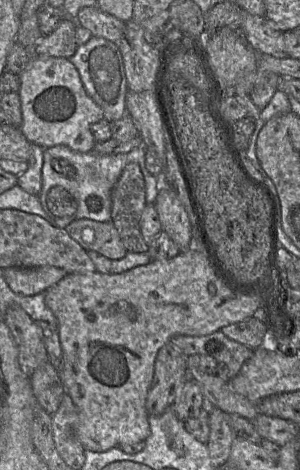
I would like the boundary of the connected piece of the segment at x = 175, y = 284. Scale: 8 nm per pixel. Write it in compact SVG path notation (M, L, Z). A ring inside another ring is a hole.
M192 247L185 252L180 252L172 259L151 260L146 265L140 265L122 273L104 274L97 271L92 273L67 274L63 279L45 291L45 304L57 318L57 331L61 343L63 359L59 376L65 393L73 400L79 414L77 429L78 438L85 450L104 452L113 447L145 442L150 435L150 426L146 410L146 399L153 379L154 364L157 353L161 347L170 342L176 335L204 336L219 331L221 328L246 320L252 316L261 315L263 300L257 294L240 294L233 292L215 274L206 255L198 247Z

